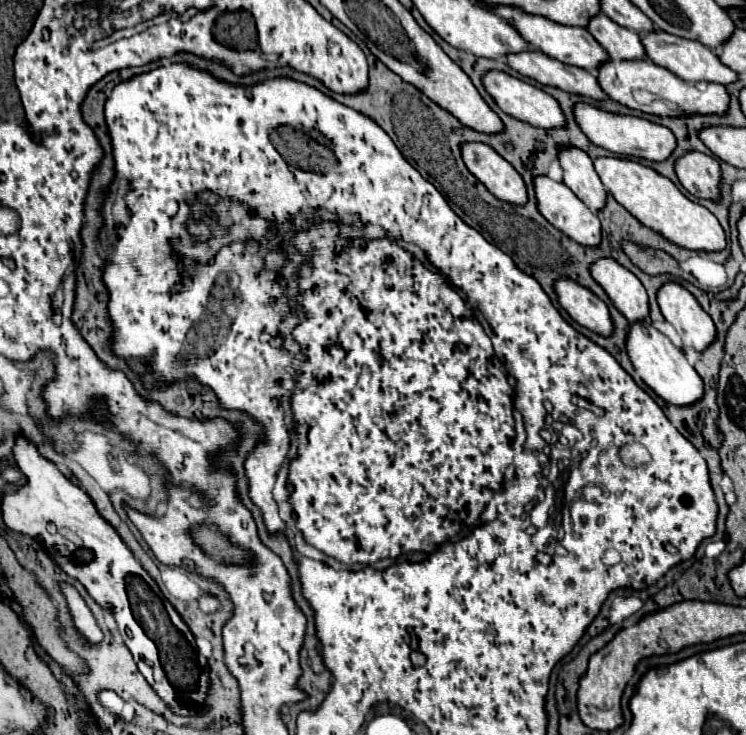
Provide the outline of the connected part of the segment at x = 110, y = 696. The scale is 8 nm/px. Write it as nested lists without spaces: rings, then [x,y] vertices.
[[[102,691],[100,693],[100,701],[102,701],[102,705],[104,707],[108,707],[112,713],[116,713],[116,715],[120,715],[120,711],[122,711],[122,707],[124,707],[124,701],[114,693],[114,691]]]

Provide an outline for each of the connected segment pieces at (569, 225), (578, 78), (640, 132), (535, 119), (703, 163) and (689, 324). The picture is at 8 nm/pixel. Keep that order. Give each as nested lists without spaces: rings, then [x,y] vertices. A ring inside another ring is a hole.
[[[536,177],[534,183],[536,183],[538,209],[556,229],[560,229],[564,235],[568,235],[570,239],[574,239],[580,245],[586,245],[586,247],[598,247],[600,245],[602,227],[600,227],[600,219],[596,213],[592,213],[564,183],[556,183],[550,177]]]
[[[538,49],[524,51],[524,53],[512,53],[506,57],[508,65],[516,69],[524,77],[532,77],[534,81],[550,87],[558,87],[566,93],[574,93],[580,97],[590,97],[594,101],[604,101],[608,95],[598,83],[598,77],[586,69],[572,67],[566,63],[560,63],[548,55],[544,55]]]
[[[576,105],[576,121],[580,125],[580,129],[584,129],[586,137],[598,145],[604,147],[616,155],[626,155],[626,157],[638,157],[638,159],[646,159],[646,161],[654,161],[654,163],[662,163],[666,161],[674,149],[676,149],[676,137],[670,129],[666,129],[664,125],[646,121],[642,117],[634,117],[634,115],[614,115],[614,113],[604,113],[594,105]]]
[[[490,71],[484,77],[484,87],[494,97],[494,101],[498,103],[498,107],[504,113],[508,113],[508,115],[512,115],[512,117],[516,117],[516,119],[520,119],[524,123],[530,123],[530,125],[542,127],[542,129],[566,127],[566,117],[564,117],[564,111],[560,109],[560,103],[552,95],[544,93],[542,89],[538,89],[538,87],[534,87],[530,83],[524,83],[524,81],[516,79],[516,77],[510,77],[510,75],[502,73],[502,71]]]
[[[692,151],[676,161],[676,175],[680,183],[700,199],[718,201],[720,199],[720,163],[716,157]]]
[[[666,283],[658,291],[658,305],[664,319],[680,335],[684,349],[702,353],[716,341],[716,325],[712,317],[682,285]]]

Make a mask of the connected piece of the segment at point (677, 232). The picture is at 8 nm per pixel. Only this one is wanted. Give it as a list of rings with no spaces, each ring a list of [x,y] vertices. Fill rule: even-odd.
[[[598,157],[594,161],[594,167],[604,187],[622,207],[626,207],[642,225],[660,233],[674,245],[704,253],[720,253],[728,247],[726,233],[718,223],[718,219],[700,203],[694,203],[688,197],[684,197],[670,179],[662,177],[654,169],[644,167],[638,161],[620,157]]]

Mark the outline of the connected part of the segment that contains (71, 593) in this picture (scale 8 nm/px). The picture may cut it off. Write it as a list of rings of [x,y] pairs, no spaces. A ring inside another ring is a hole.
[[[62,583],[62,591],[64,591],[64,595],[66,595],[66,601],[68,601],[70,613],[72,613],[72,617],[74,617],[76,629],[78,629],[92,645],[100,643],[100,641],[102,641],[102,631],[100,631],[96,619],[92,617],[90,609],[86,607],[84,599],[78,595],[78,591],[76,591],[72,585]]]

